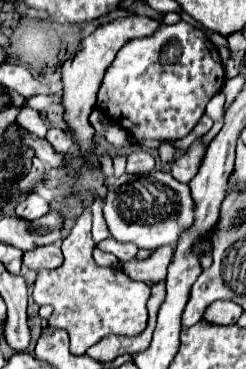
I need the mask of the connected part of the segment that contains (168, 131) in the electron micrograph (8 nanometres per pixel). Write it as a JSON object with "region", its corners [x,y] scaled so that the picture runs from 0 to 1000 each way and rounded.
{"region":[[[764,60],[724,65],[659,65],[618,98],[528,108],[512,114],[488,141],[472,146],[463,168],[439,179],[415,233],[398,244],[390,293],[431,304],[447,325],[496,341],[520,363],[561,379],[650,379],[650,385],[707,385],[748,374],[829,309],[837,282],[870,255],[886,255],[911,233],[919,195],[894,163],[878,125],[837,103],[837,92]]]}

